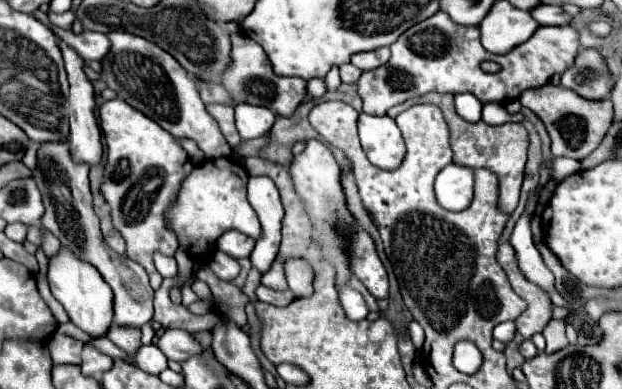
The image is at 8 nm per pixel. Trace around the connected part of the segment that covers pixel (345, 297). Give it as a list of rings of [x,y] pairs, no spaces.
[[[309,140],[305,152],[301,152],[299,156],[293,158],[289,170],[291,170],[291,176],[295,180],[295,190],[303,198],[303,202],[307,204],[307,210],[311,214],[311,222],[313,222],[313,228],[317,232],[317,242],[323,246],[325,256],[331,256],[331,260],[335,264],[339,300],[341,300],[341,306],[343,306],[347,318],[349,320],[365,320],[367,314],[369,314],[369,308],[367,308],[363,296],[345,284],[351,276],[345,246],[347,246],[349,236],[351,236],[351,232],[357,224],[355,224],[355,218],[351,216],[351,212],[347,210],[345,194],[343,194],[343,188],[341,188],[341,182],[339,182],[339,172],[341,170],[337,166],[329,146],[325,146],[319,140]]]

